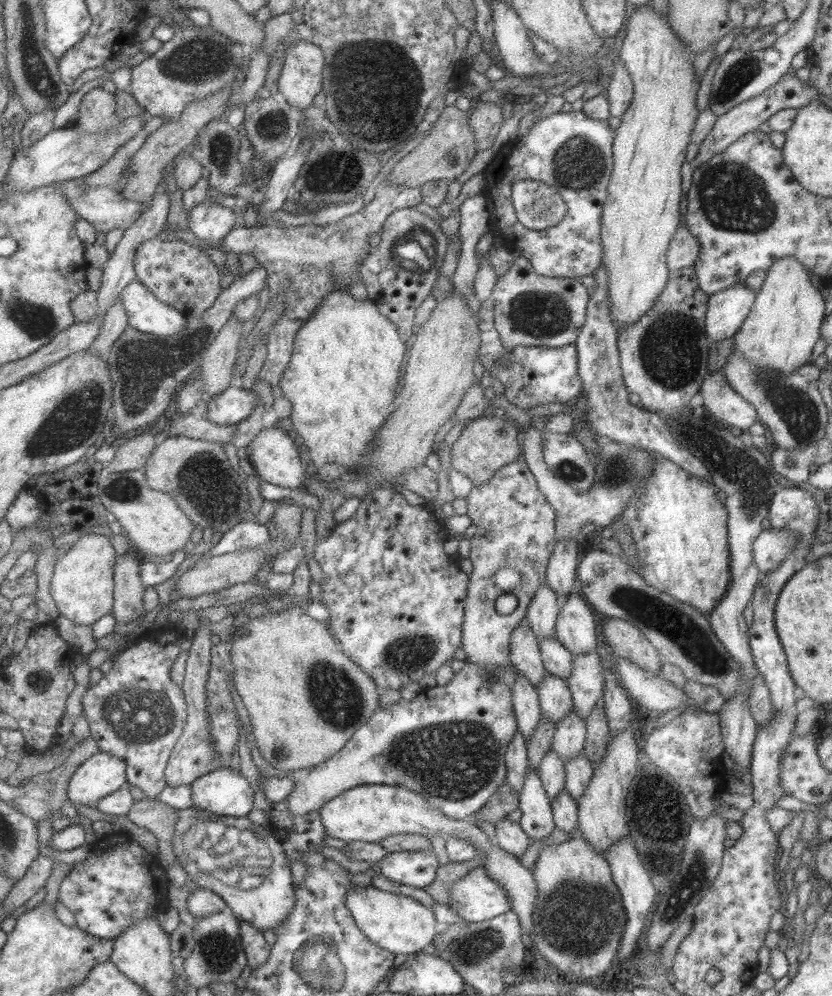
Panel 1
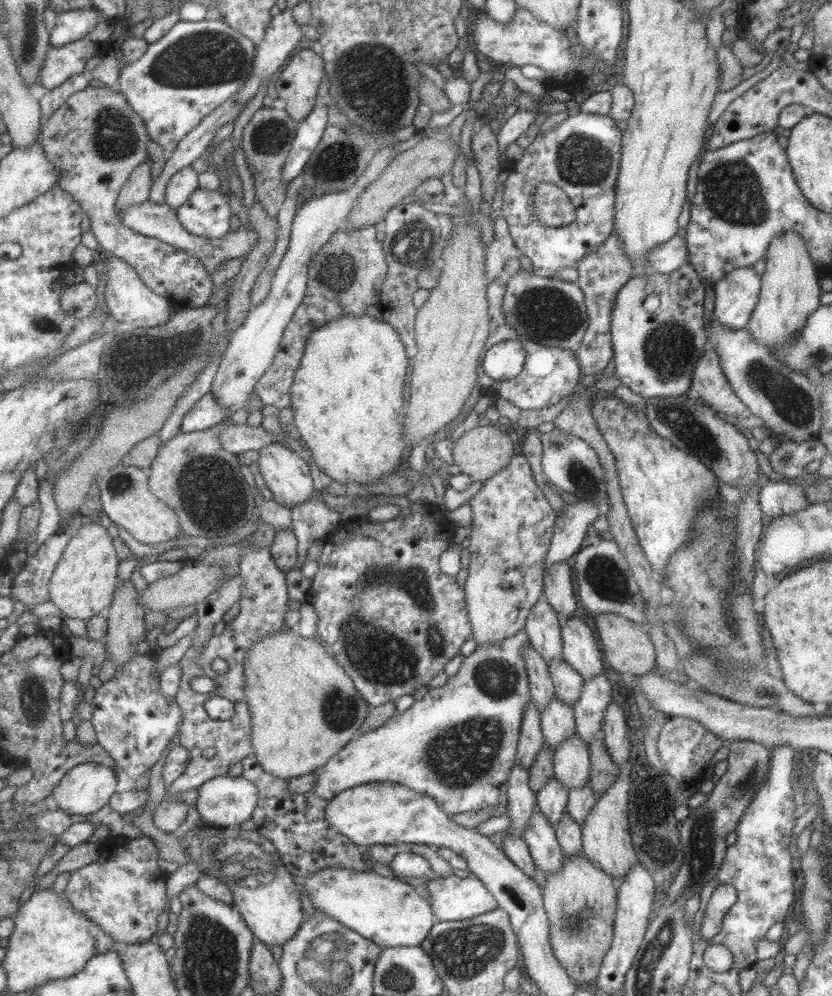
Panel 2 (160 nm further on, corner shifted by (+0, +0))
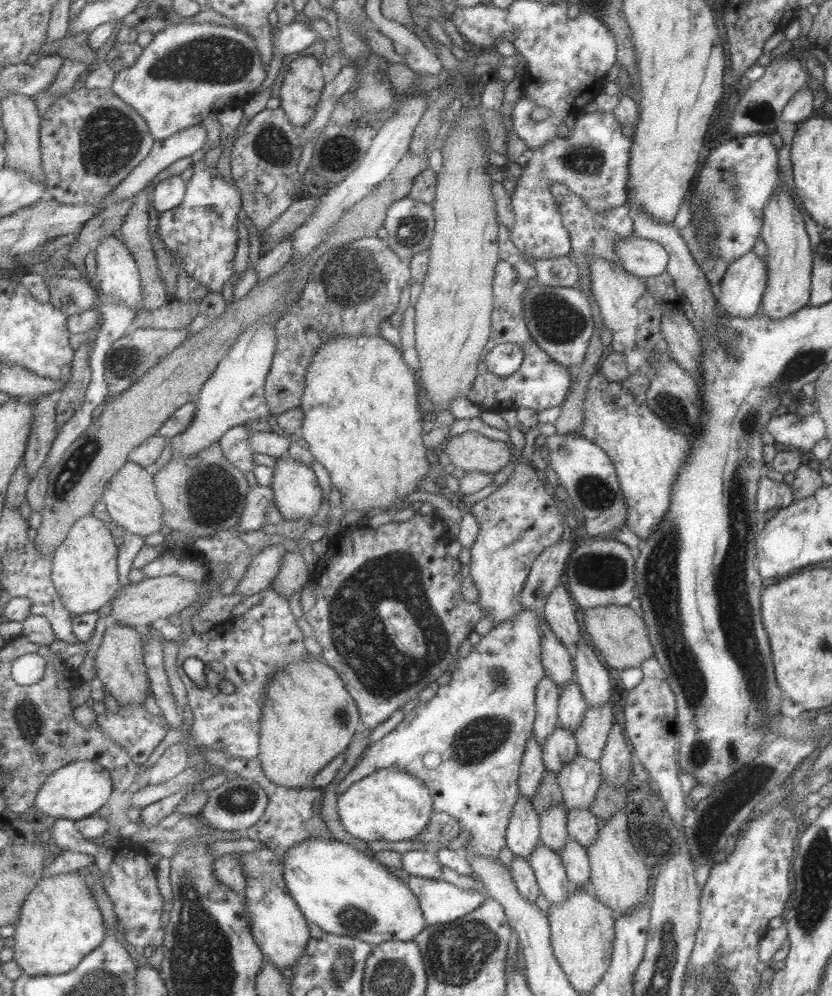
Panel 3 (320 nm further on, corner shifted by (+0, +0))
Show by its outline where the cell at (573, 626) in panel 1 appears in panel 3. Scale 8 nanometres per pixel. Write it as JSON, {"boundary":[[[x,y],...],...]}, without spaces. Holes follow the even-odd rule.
{"boundary":[[[580,639],[575,649],[571,651],[573,658],[574,681],[579,685],[581,696],[586,705],[597,706],[608,702],[611,694],[608,666],[603,666],[595,656],[591,647]]]}

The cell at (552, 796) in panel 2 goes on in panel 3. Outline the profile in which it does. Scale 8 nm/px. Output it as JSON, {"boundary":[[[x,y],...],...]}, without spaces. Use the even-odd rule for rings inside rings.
{"boundary":[[[563,802],[545,809],[538,816],[539,836],[538,841],[553,853],[559,855],[559,850],[563,849],[567,840],[566,830],[567,809]]]}

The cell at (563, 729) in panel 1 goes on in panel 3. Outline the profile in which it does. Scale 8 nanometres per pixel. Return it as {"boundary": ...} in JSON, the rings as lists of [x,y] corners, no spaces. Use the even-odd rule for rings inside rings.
{"boundary":[[[576,754],[571,762],[563,764],[556,780],[565,808],[585,810],[593,803],[602,779],[597,761]]]}

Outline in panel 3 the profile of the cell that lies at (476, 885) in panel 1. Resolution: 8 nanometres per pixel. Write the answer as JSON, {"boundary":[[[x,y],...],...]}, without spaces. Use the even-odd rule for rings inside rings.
{"boundary":[[[411,875],[406,879],[427,925],[445,924],[462,918],[477,909],[486,897],[476,890],[461,890],[443,880]]]}

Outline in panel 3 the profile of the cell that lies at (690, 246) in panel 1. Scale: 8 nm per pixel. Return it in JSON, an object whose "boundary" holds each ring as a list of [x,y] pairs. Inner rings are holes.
{"boundary":[[[635,233],[619,239],[614,252],[625,272],[635,277],[653,277],[666,270],[668,254],[664,248],[658,242],[638,237]]]}

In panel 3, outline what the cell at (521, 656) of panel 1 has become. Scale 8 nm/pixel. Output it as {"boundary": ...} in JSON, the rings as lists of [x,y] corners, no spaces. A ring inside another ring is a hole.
{"boundary":[[[545,676],[537,683],[532,737],[539,746],[545,744],[546,738],[558,726],[559,695],[559,687],[550,678]]]}

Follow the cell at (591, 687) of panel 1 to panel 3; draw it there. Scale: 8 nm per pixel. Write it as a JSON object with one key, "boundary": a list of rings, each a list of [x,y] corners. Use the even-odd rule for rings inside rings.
{"boundary":[[[608,702],[589,706],[573,734],[578,754],[598,762],[613,723],[613,712]]]}

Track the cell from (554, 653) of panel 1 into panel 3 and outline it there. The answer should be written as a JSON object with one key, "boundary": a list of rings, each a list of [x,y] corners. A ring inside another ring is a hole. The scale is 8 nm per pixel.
{"boundary":[[[574,679],[570,680],[566,686],[561,687],[558,702],[558,726],[574,734],[581,724],[587,708],[588,706],[581,696],[579,685]]]}

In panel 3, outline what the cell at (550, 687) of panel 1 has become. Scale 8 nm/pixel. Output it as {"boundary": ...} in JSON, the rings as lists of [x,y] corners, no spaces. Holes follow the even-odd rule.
{"boundary":[[[556,726],[541,748],[544,769],[555,776],[559,775],[563,764],[571,762],[578,754],[573,732],[563,730],[560,726]]]}

